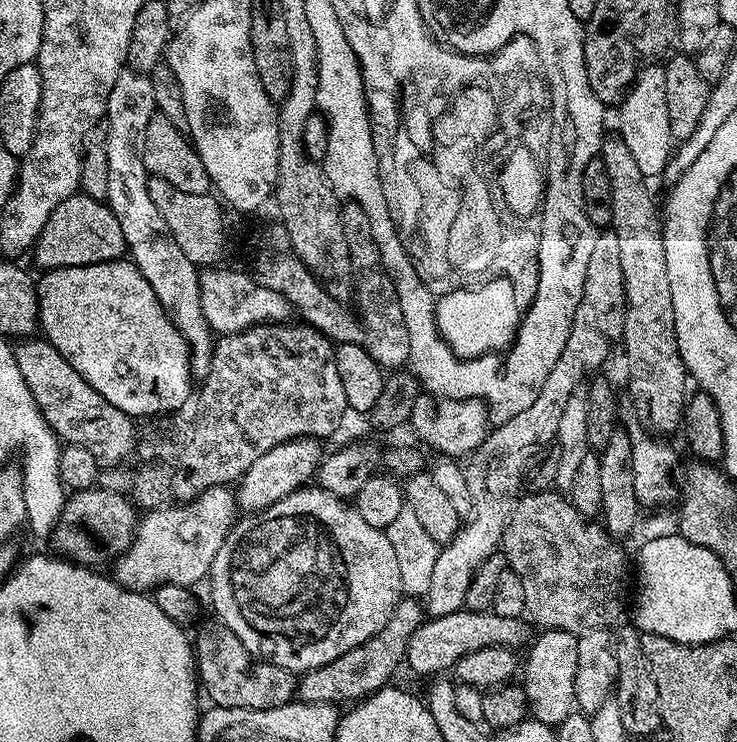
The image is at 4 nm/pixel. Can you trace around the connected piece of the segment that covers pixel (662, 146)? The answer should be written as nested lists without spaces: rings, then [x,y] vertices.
[[[659,63],[647,64],[640,69],[630,87],[625,91],[619,105],[620,139],[630,146],[630,155],[638,161],[642,174],[649,178],[663,177],[664,168],[674,151],[670,134],[670,114],[666,114],[666,74]]]

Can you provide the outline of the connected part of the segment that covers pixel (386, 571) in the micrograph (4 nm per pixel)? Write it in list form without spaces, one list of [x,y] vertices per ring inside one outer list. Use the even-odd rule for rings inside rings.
[[[305,486],[294,494],[274,502],[274,506],[265,508],[263,512],[248,514],[243,518],[233,523],[228,537],[222,542],[222,550],[218,550],[218,558],[214,558],[212,568],[207,574],[206,585],[208,584],[209,590],[212,591],[215,619],[234,630],[242,646],[246,646],[246,650],[250,650],[253,656],[282,666],[293,674],[303,674],[318,666],[326,666],[326,662],[334,662],[334,658],[346,654],[346,650],[354,650],[354,646],[366,642],[366,638],[378,634],[378,630],[386,626],[394,606],[402,598],[398,557],[394,554],[394,546],[390,546],[387,531],[370,526],[370,522],[366,522],[366,518],[362,518],[362,514],[358,514],[356,507],[347,499],[323,492],[318,486]]]

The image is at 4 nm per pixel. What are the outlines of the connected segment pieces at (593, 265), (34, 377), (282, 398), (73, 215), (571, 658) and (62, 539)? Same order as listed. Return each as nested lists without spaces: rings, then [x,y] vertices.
[[[604,230],[597,235],[590,263],[586,265],[586,286],[582,286],[582,302],[578,302],[578,310],[570,326],[570,338],[566,338],[562,354],[558,354],[554,366],[546,374],[546,382],[542,382],[538,398],[534,398],[526,410],[514,414],[514,418],[499,421],[465,463],[466,486],[470,489],[473,514],[461,523],[455,538],[441,547],[438,562],[434,562],[426,597],[429,617],[454,614],[464,608],[470,578],[474,578],[478,566],[482,566],[482,562],[503,543],[505,528],[522,495],[526,462],[530,462],[541,448],[549,447],[555,441],[566,404],[574,393],[581,391],[585,381],[596,374],[591,372],[598,371],[607,362],[612,347],[615,344],[617,347],[623,337],[625,322],[626,282],[622,278],[618,238],[610,230]]]
[[[21,339],[13,347],[12,353],[18,362],[18,371],[22,374],[22,379],[26,381],[26,386],[30,386],[30,394],[34,394],[34,402],[42,418],[52,427],[52,431],[64,444],[80,444],[86,450],[90,450],[90,454],[94,454],[94,458],[104,466],[127,461],[133,455],[134,441],[138,436],[137,429],[132,429],[133,417],[118,410],[118,406],[110,406],[110,402],[106,402],[106,398],[102,398],[102,394],[98,394],[98,390],[94,390],[94,386],[90,386],[90,382],[86,382],[82,374],[78,374],[74,366],[70,366],[70,362],[62,358],[62,354],[58,354],[58,350],[54,350],[49,340]]]
[[[281,322],[278,324],[259,324],[258,326],[254,326],[253,328],[247,328],[246,330],[242,330],[241,332],[235,332],[234,334],[230,334],[229,336],[221,335],[219,339],[213,343],[212,346],[212,362],[210,364],[210,370],[207,375],[202,378],[201,386],[198,388],[198,396],[200,392],[200,405],[196,408],[196,421],[193,419],[190,424],[190,431],[188,434],[188,441],[186,442],[186,446],[182,450],[182,458],[178,462],[178,466],[174,470],[174,490],[172,491],[173,501],[176,502],[187,502],[193,500],[194,498],[198,498],[202,493],[206,490],[210,490],[211,488],[219,488],[221,486],[232,486],[239,481],[240,477],[243,476],[246,470],[250,470],[250,466],[254,466],[254,461],[257,458],[262,458],[262,454],[266,454],[266,450],[274,450],[274,446],[282,446],[282,442],[290,442],[291,440],[302,440],[305,438],[325,438],[324,436],[332,436],[336,431],[340,428],[340,423],[344,420],[344,415],[349,415],[350,409],[348,403],[346,402],[346,394],[344,393],[344,389],[342,387],[342,381],[340,381],[340,377],[338,375],[338,362],[336,361],[336,350],[333,344],[333,341],[329,340],[328,337],[323,336],[318,329],[312,327],[311,324],[307,322],[299,322],[300,324],[292,324],[293,322]]]
[[[77,194],[66,198],[66,202],[58,202],[54,214],[46,218],[46,226],[42,226],[42,234],[34,245],[35,252],[40,270],[86,266],[121,259],[126,252],[126,238],[122,238],[122,226],[118,226],[118,218],[105,201]]]
[[[549,628],[539,633],[541,636],[532,644],[528,652],[528,661],[523,661],[522,687],[528,699],[528,710],[531,719],[559,726],[570,718],[576,708],[574,694],[574,673],[578,671],[578,642],[577,636],[566,630]]]
[[[87,488],[81,492],[73,492],[67,497],[62,514],[58,522],[52,528],[50,543],[51,551],[57,557],[70,560],[73,564],[85,566],[104,566],[107,562],[116,561],[124,551],[132,544],[132,539],[136,536],[136,525],[138,523],[138,509],[131,504],[122,494],[114,494],[110,490],[101,488]]]

